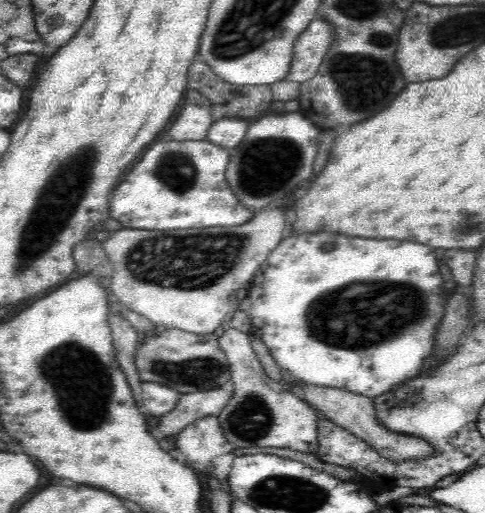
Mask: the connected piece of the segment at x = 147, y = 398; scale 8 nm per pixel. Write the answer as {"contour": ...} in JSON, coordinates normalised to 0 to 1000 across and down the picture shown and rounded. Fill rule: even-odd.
{"contour":[[[297,745],[291,756],[291,784],[301,795],[301,805],[322,815],[355,803],[375,770],[353,754],[332,752],[322,745]]]}

